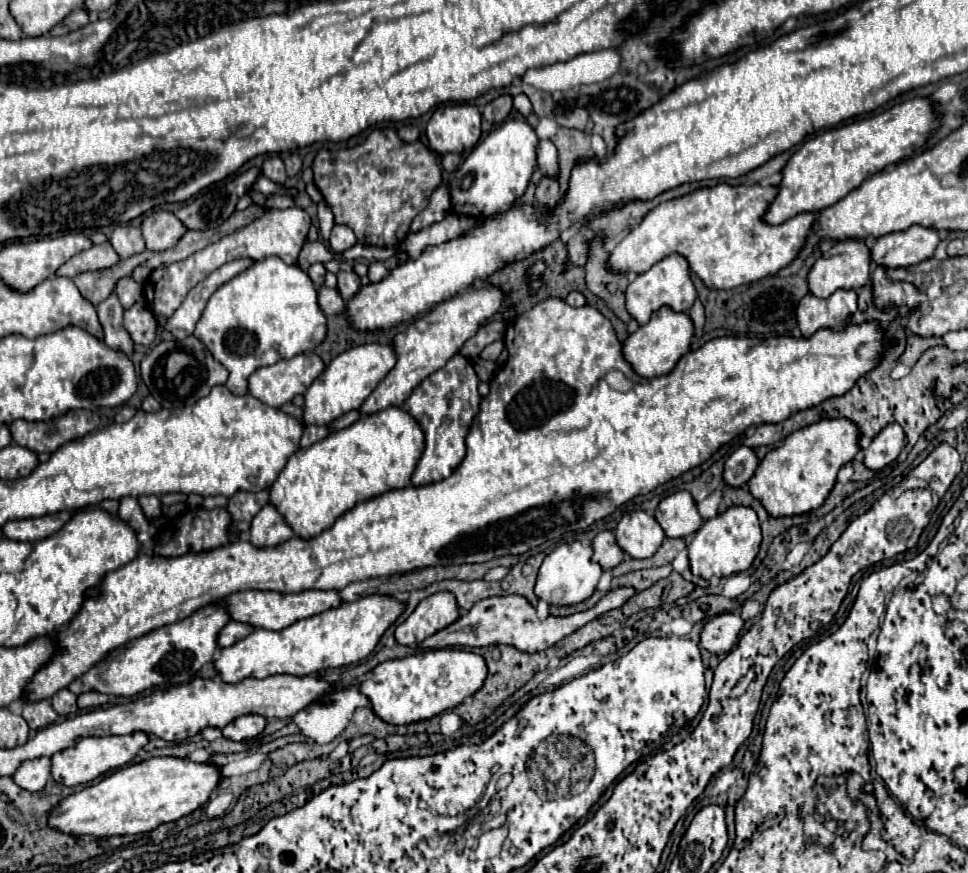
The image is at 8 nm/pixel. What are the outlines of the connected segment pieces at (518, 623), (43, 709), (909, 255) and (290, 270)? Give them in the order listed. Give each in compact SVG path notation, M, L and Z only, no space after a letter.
M618 587L618 591L610 591L608 595L604 595L598 601L598 605L594 605L592 609L588 609L584 613L574 613L570 617L552 617L550 615L546 621L538 621L536 609L530 603L526 603L526 599L518 599L518 595L502 595L502 597L482 599L482 603L476 603L464 617L456 619L452 625L436 631L434 635L430 635L422 643L418 643L416 649L426 651L430 647L432 649L484 647L484 645L494 645L494 643L506 643L506 645L514 645L520 651L530 651L530 653L544 651L544 649L552 647L554 643L558 643L562 637L574 633L578 627L586 625L590 619L596 619L598 615L602 615L602 611L620 607L634 593L636 591L630 591L630 587Z
M48 699L38 701L38 703L24 701L22 703L22 717L26 719L28 727L34 729L34 731L42 729L42 727L46 727L46 725L50 725L58 719L58 715L56 715L56 711L54 711L54 707L50 705Z
M912 225L906 231L880 237L872 249L872 259L876 261L876 265L884 267L908 267L930 259L938 243L940 237L936 229Z
M266 257L214 291L200 321L196 323L194 337L200 339L208 347L212 357L228 369L230 377L226 381L226 387L236 395L246 395L248 377L258 367L272 365L298 353L314 351L314 347L320 345L326 337L326 315L318 305L318 291L306 271L302 271L298 265L286 265L278 257Z

